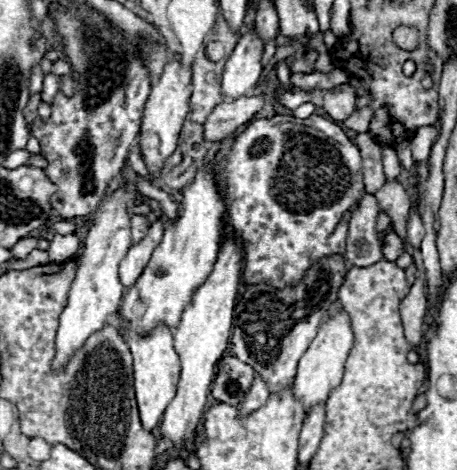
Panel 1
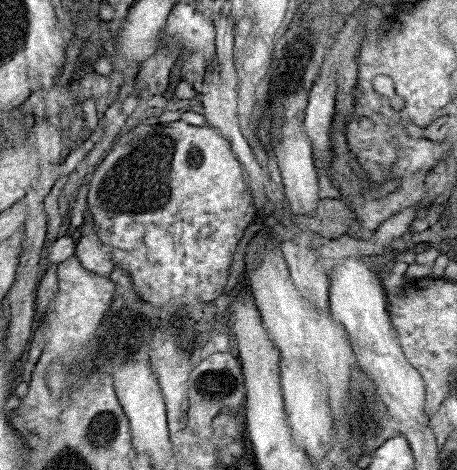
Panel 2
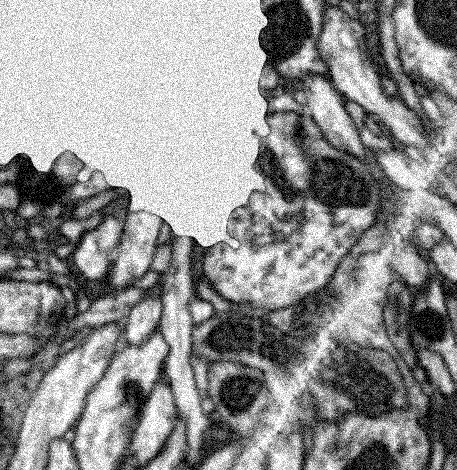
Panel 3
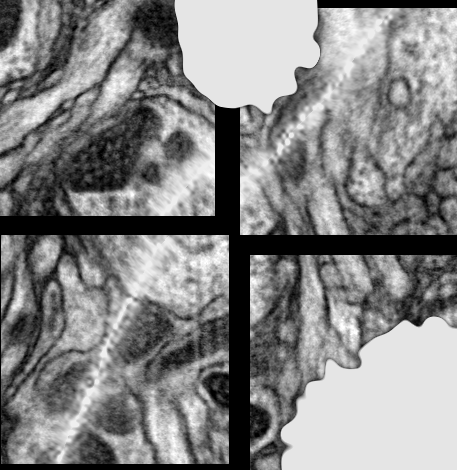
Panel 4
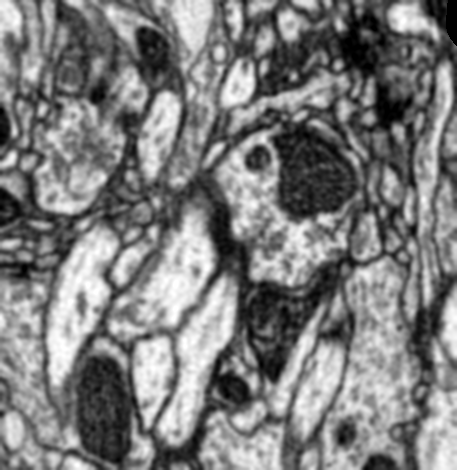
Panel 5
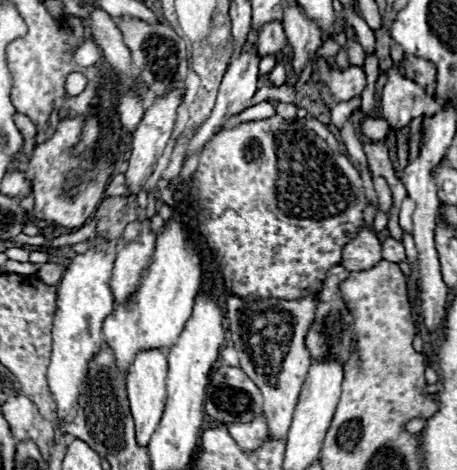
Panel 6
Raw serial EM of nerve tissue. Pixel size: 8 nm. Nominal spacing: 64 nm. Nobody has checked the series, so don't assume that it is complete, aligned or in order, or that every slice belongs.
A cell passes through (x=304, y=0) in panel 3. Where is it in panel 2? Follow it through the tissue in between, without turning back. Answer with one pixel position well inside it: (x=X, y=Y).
(x=186, y=29)

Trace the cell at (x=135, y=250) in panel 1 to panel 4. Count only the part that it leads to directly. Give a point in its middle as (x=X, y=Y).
(x=345, y=318)

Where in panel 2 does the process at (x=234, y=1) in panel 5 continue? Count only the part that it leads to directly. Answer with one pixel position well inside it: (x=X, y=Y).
(x=225, y=36)

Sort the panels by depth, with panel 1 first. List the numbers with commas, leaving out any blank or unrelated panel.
1, 5, 6, 2, 4, 3

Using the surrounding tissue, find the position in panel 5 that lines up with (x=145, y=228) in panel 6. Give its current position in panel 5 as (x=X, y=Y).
(x=151, y=236)

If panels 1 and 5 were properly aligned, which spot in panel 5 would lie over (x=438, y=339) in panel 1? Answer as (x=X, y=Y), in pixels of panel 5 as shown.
(x=435, y=331)

